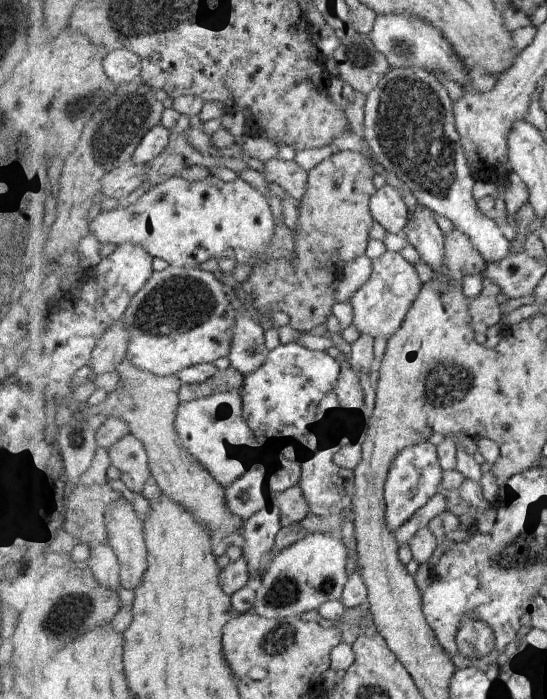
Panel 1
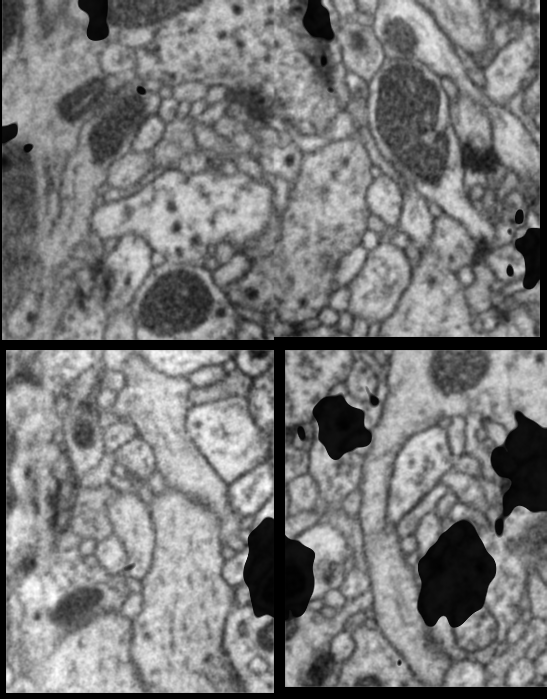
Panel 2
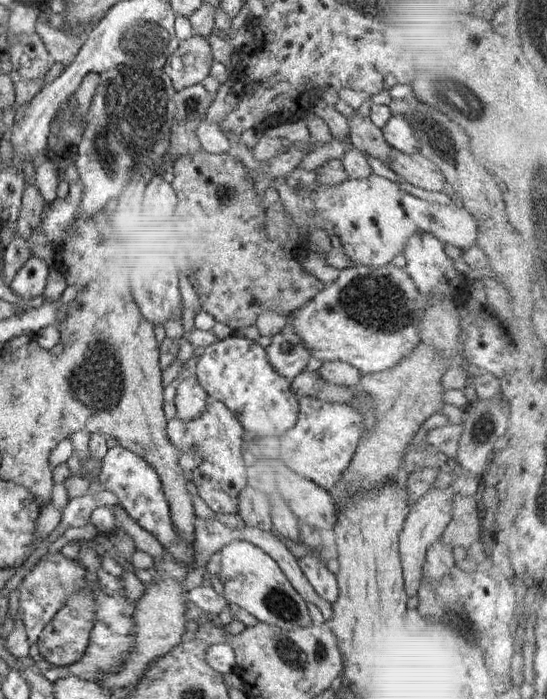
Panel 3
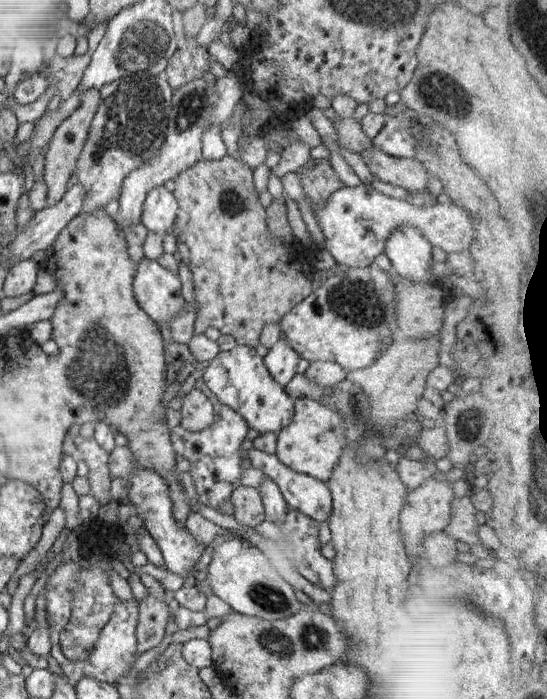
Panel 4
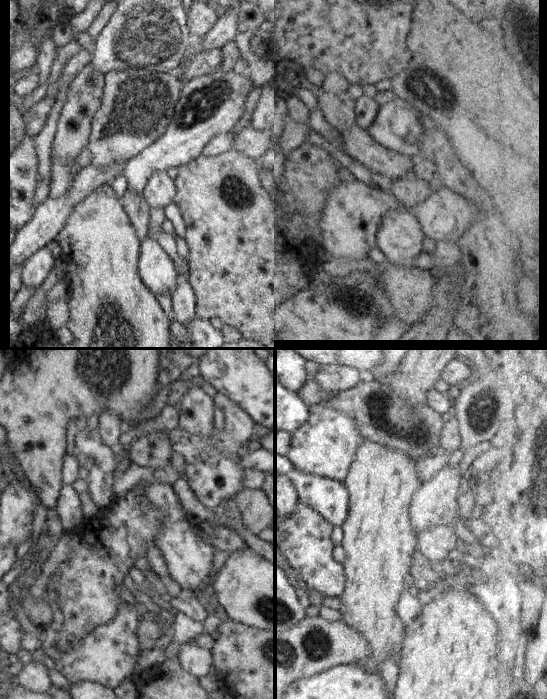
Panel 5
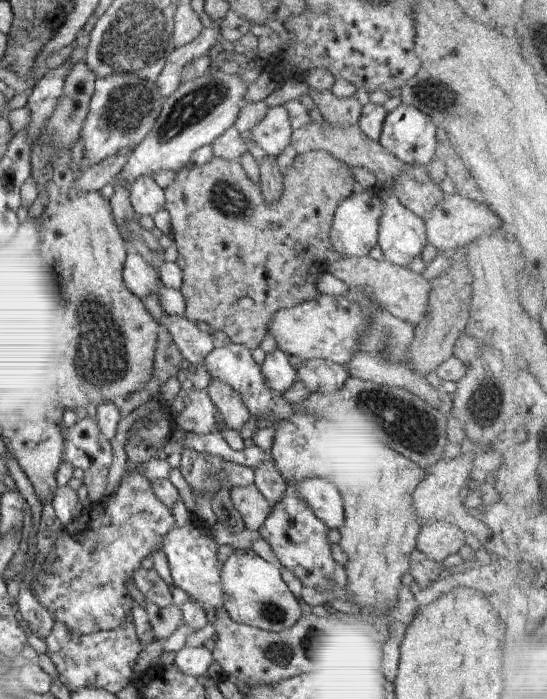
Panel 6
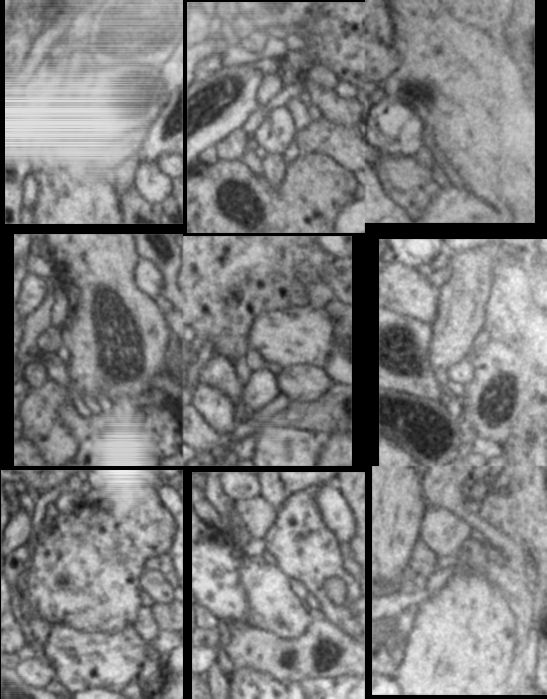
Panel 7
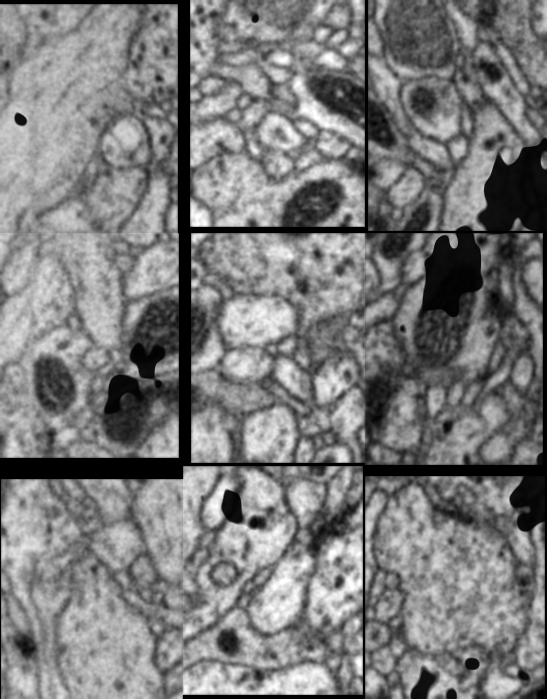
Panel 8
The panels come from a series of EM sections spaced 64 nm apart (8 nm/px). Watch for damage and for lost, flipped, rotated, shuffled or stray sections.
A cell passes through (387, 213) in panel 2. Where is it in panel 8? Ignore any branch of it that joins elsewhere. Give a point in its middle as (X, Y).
(407, 188)

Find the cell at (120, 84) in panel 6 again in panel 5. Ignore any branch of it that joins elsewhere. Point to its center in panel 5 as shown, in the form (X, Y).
(137, 104)

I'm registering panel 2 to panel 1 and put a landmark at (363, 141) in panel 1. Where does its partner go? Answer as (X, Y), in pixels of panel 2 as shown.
(363, 128)

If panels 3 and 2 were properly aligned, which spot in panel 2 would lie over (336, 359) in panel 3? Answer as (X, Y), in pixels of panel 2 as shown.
(214, 362)

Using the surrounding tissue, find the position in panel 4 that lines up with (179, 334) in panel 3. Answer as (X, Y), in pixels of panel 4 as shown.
(188, 345)

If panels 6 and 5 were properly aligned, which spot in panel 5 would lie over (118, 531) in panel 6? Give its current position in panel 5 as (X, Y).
(120, 532)

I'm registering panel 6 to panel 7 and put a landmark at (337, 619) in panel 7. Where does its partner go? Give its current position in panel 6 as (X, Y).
(331, 609)

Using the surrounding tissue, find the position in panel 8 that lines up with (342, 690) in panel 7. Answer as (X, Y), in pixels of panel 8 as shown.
(216, 676)

